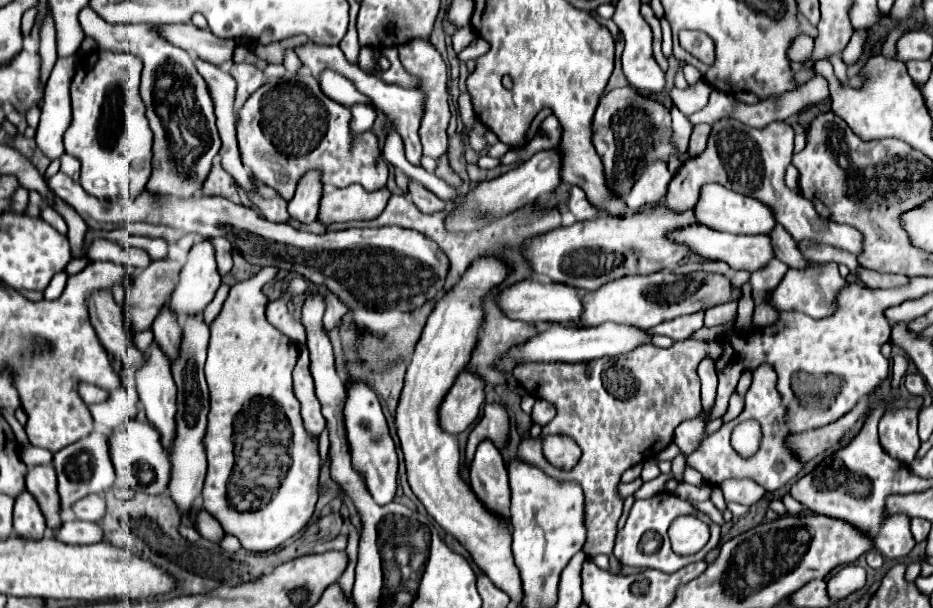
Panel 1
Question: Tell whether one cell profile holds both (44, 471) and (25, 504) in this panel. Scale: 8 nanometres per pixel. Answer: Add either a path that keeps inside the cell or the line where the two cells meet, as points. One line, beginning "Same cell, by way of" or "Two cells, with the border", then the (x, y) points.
Two cells, with the border (27, 491), (32, 494), (40, 505), (40, 510), (44, 513), (46, 526), (49, 531)

